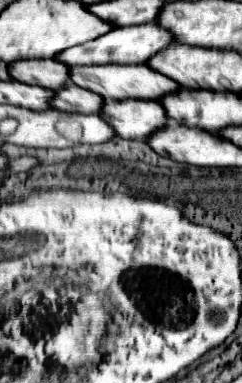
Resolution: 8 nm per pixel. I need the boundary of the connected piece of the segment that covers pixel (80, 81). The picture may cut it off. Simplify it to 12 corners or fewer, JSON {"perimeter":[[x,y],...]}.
{"perimeter":[[84,65],[70,81],[102,99],[160,99],[178,83],[144,65]]}

